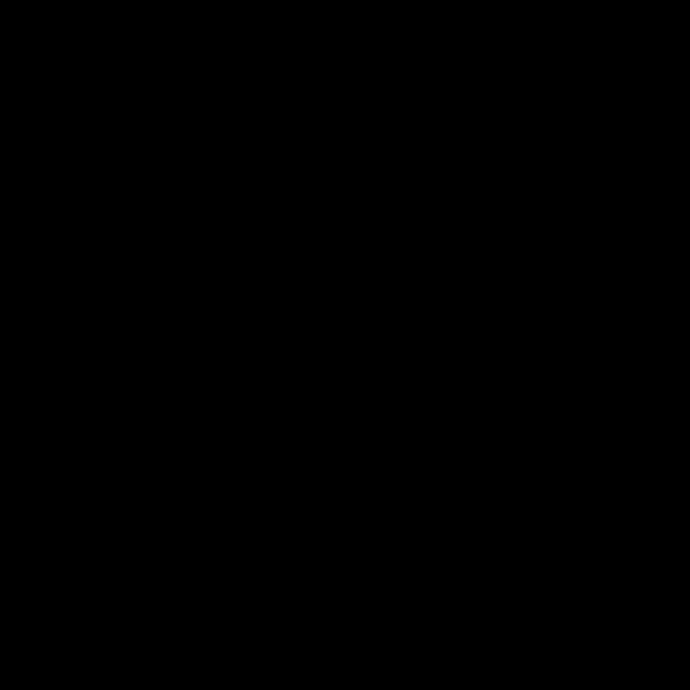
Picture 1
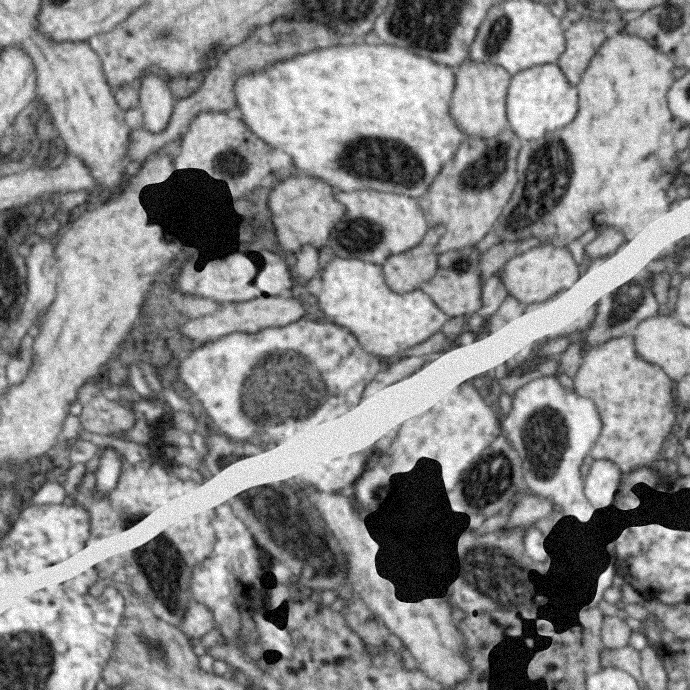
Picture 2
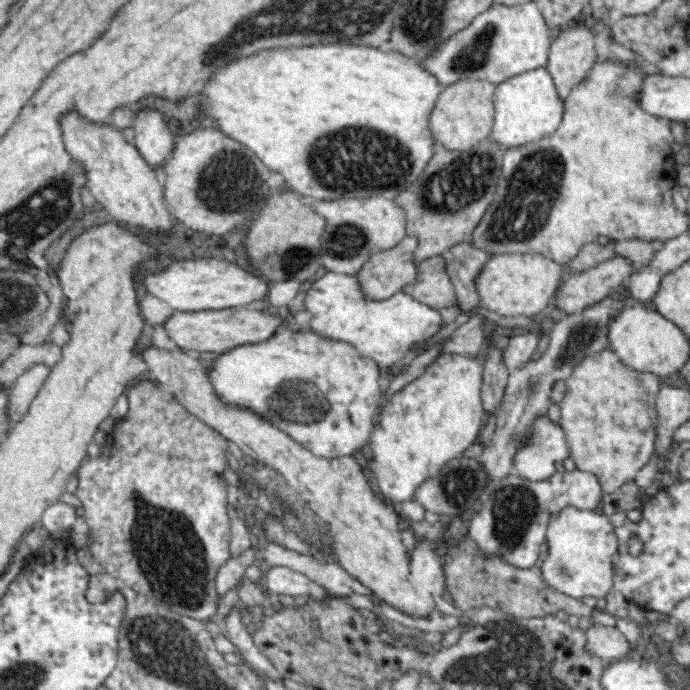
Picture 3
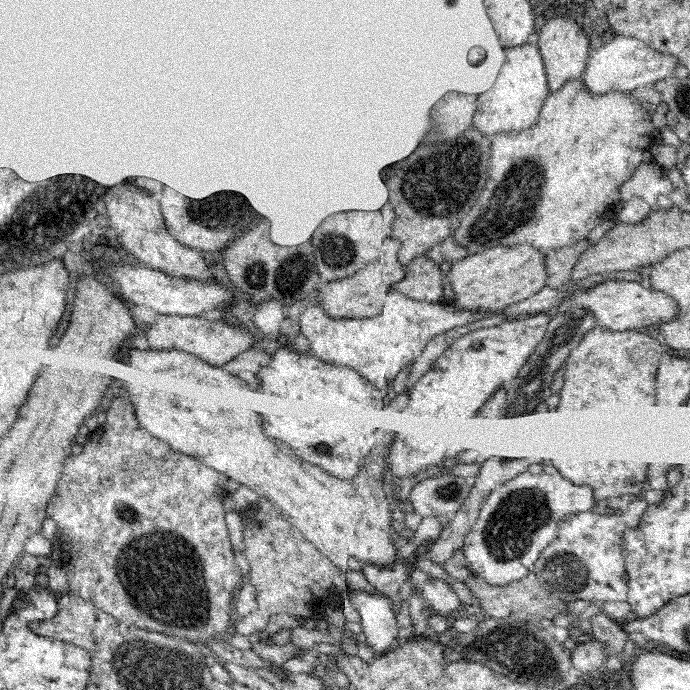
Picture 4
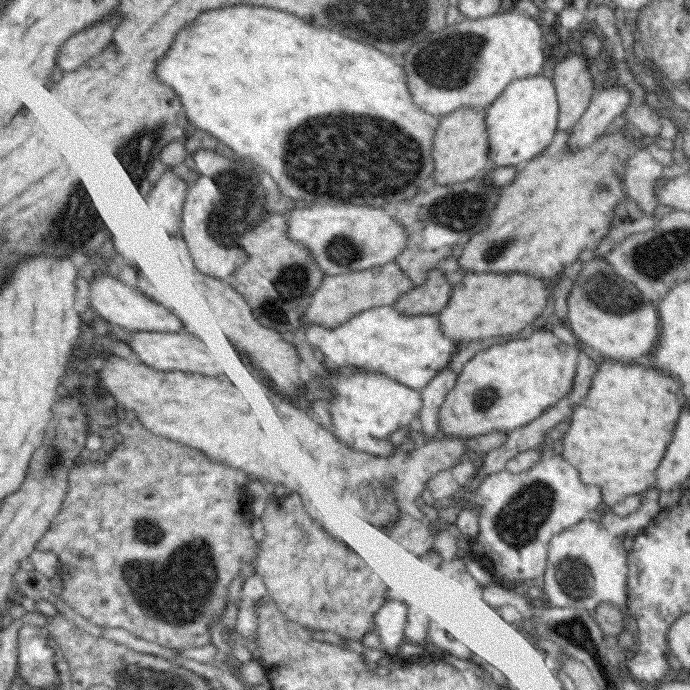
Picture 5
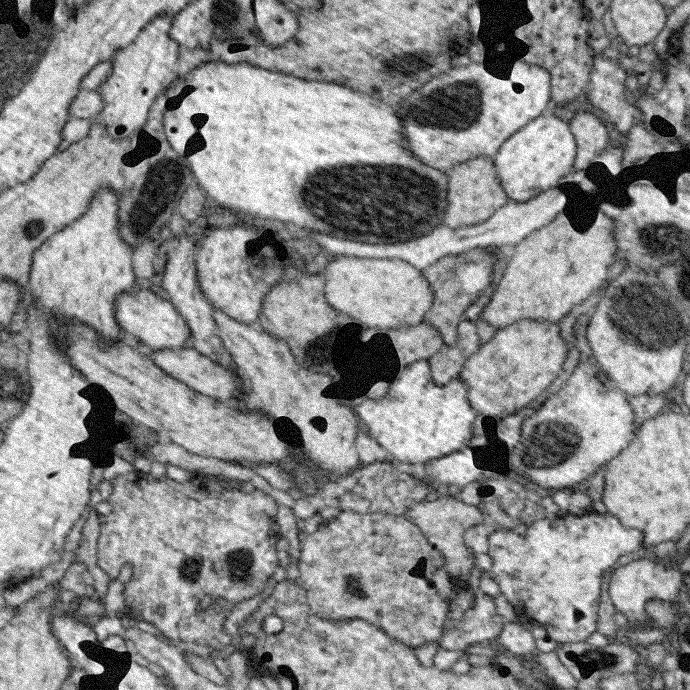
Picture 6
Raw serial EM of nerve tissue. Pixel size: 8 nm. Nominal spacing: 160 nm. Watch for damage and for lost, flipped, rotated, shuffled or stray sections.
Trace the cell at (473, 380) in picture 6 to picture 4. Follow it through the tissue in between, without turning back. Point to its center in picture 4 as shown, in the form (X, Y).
(493, 280)

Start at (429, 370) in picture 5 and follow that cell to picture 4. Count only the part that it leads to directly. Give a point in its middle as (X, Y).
(393, 331)

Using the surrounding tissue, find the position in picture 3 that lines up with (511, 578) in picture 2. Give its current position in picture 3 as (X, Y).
(497, 573)

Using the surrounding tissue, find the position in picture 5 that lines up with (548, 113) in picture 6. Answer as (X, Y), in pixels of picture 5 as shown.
(530, 84)

